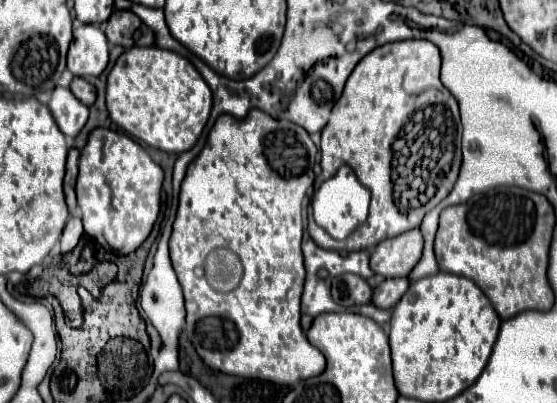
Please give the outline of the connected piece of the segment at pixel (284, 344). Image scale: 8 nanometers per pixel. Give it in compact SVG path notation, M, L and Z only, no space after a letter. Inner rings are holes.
M252 109L244 119L236 119L232 115L220 115L214 129L210 131L208 135L208 143L206 147L200 151L200 155L190 163L188 171L186 171L186 177L182 181L182 187L180 187L180 205L178 205L178 213L176 213L176 221L174 221L174 231L172 231L172 237L170 237L170 259L172 259L172 265L174 265L174 271L178 275L178 281L184 289L184 299L186 299L186 311L188 311L188 317L186 317L186 331L190 335L190 341L192 345L196 347L198 355L202 357L202 361L206 365L210 365L212 369L216 371L222 371L222 373L228 373L228 375L238 375L238 377L246 377L246 379L262 379L262 381L272 381L272 383L278 383L278 385L292 385L296 381L302 381L302 379L310 379L310 377L316 377L324 371L326 367L326 359L324 355L306 339L306 334L302 331L302 325L300 325L300 297L302 297L302 289L304 289L304 277L306 277L306 269L304 269L304 255L302 255L302 249L300 249L300 243L302 243L302 231L304 231L304 221L302 221L302 199L308 191L308 187L312 187L314 183L314 165L316 165L316 155L318 155L318 149L316 145L312 143L310 135L306 133L306 129L294 125L294 123L280 123L278 119L272 119L270 115L266 115L264 111L260 109ZM214 249L230 249L234 251L240 261L242 261L242 267L246 269L246 287L236 287L234 291L230 293L220 293L216 289L212 289L206 281L206 277L198 277L196 275L196 267L202 267L204 265L204 259L208 257L210 251Z

